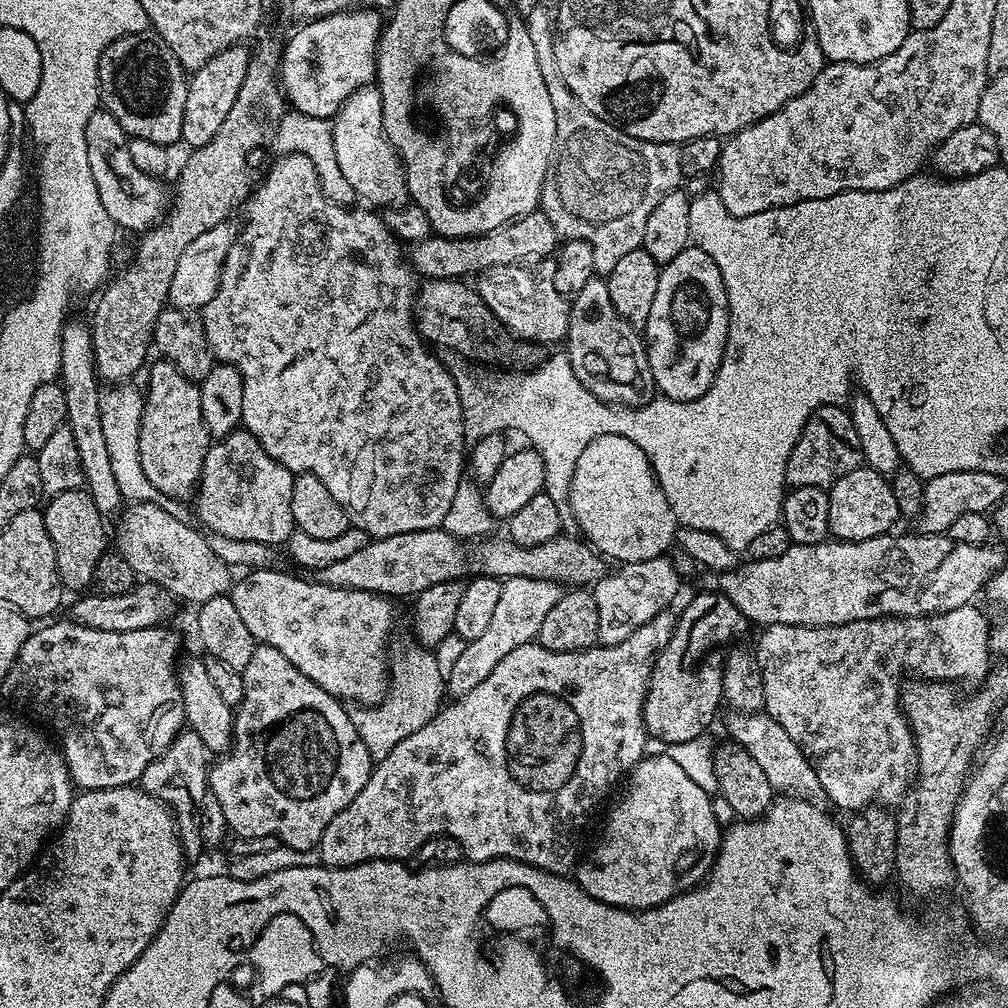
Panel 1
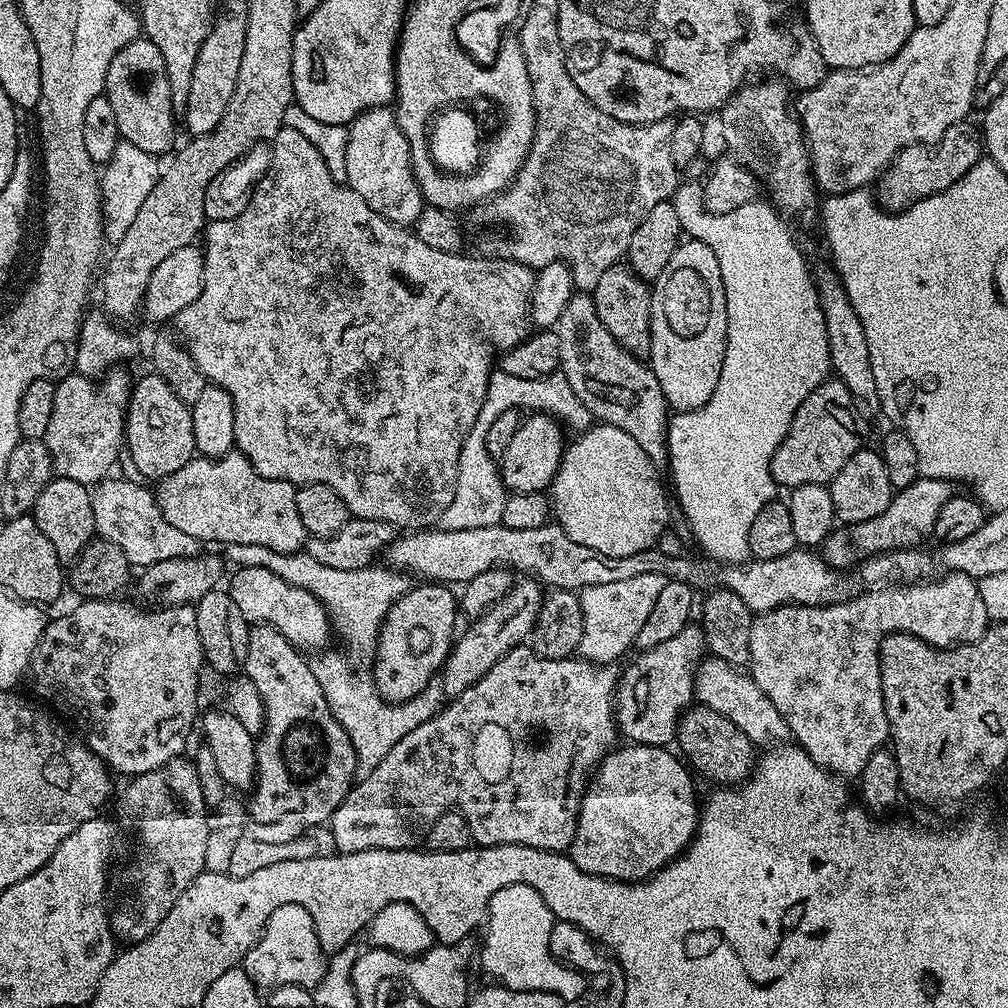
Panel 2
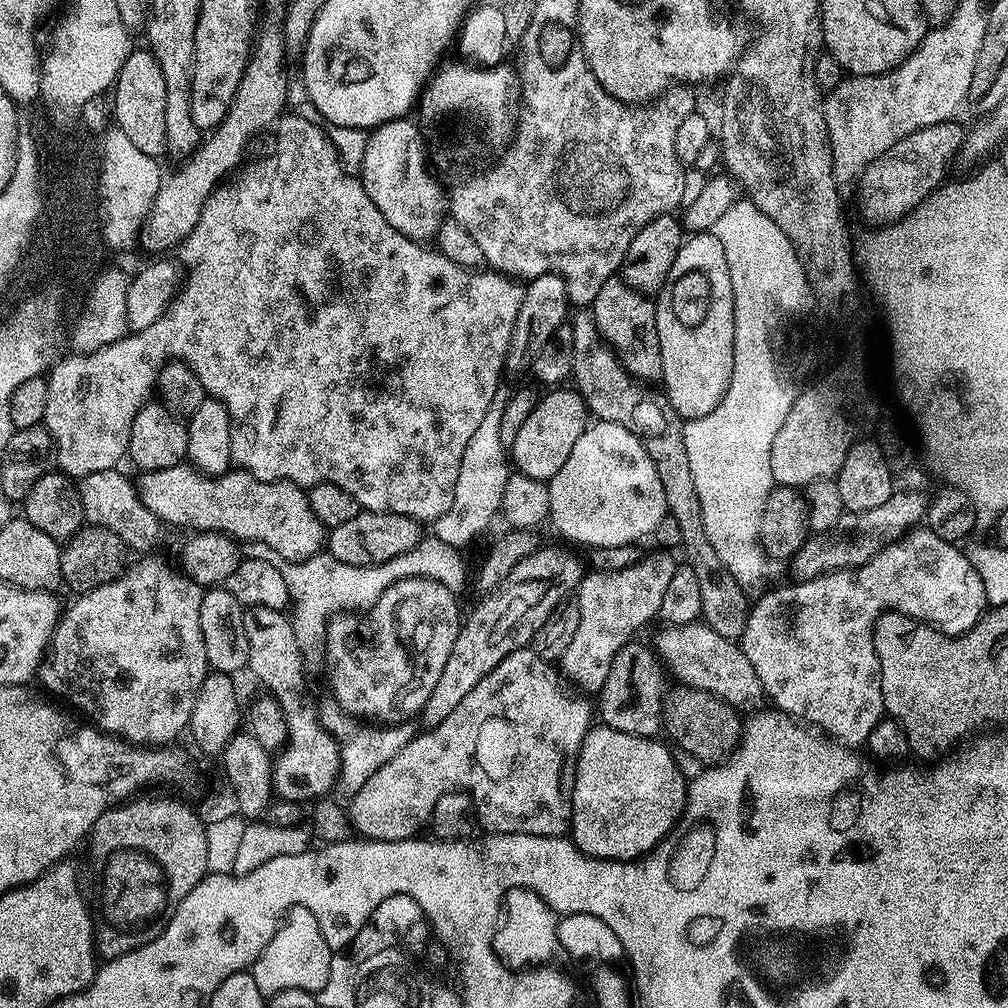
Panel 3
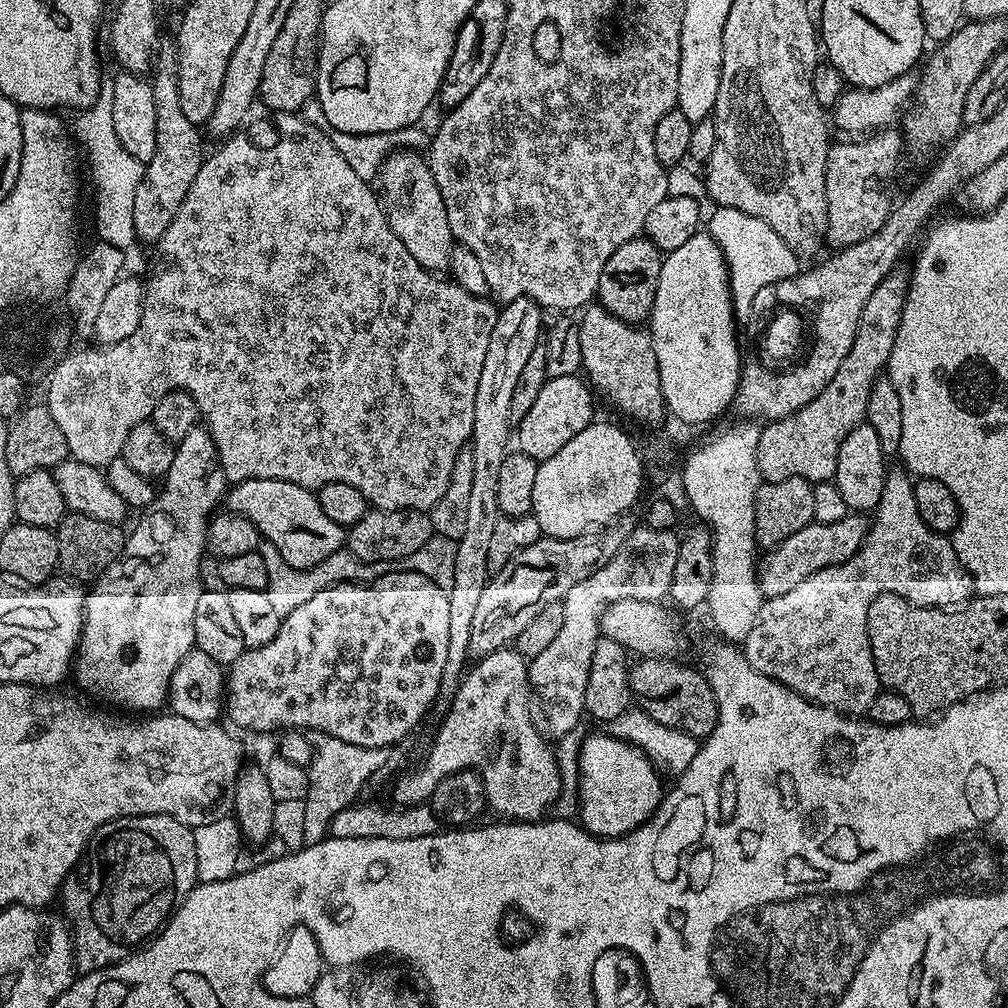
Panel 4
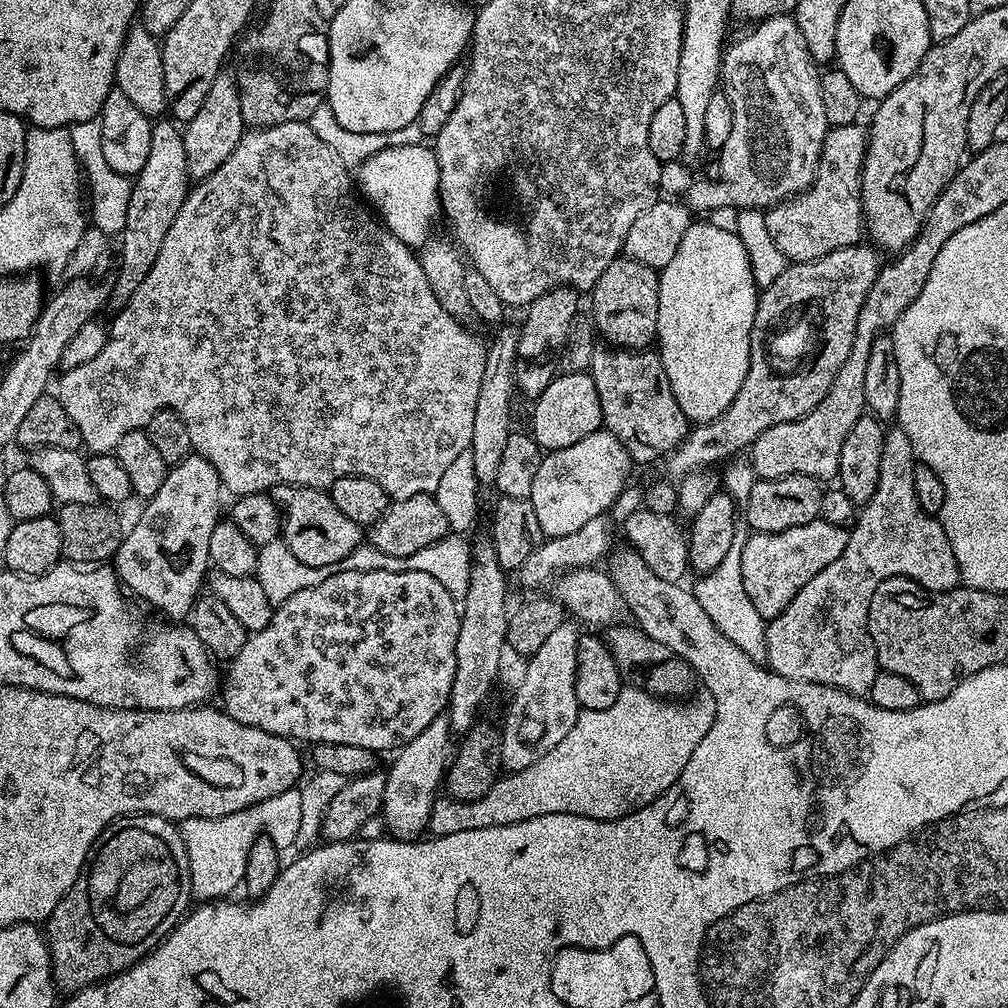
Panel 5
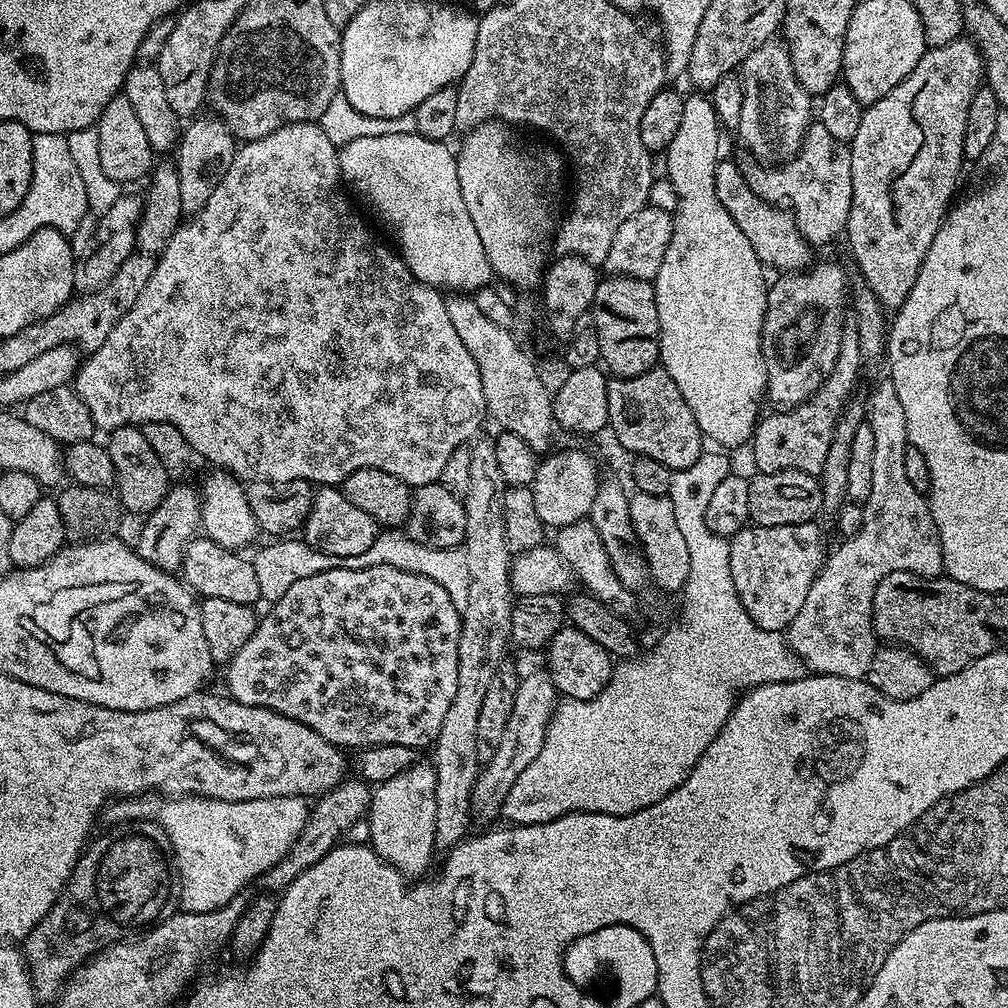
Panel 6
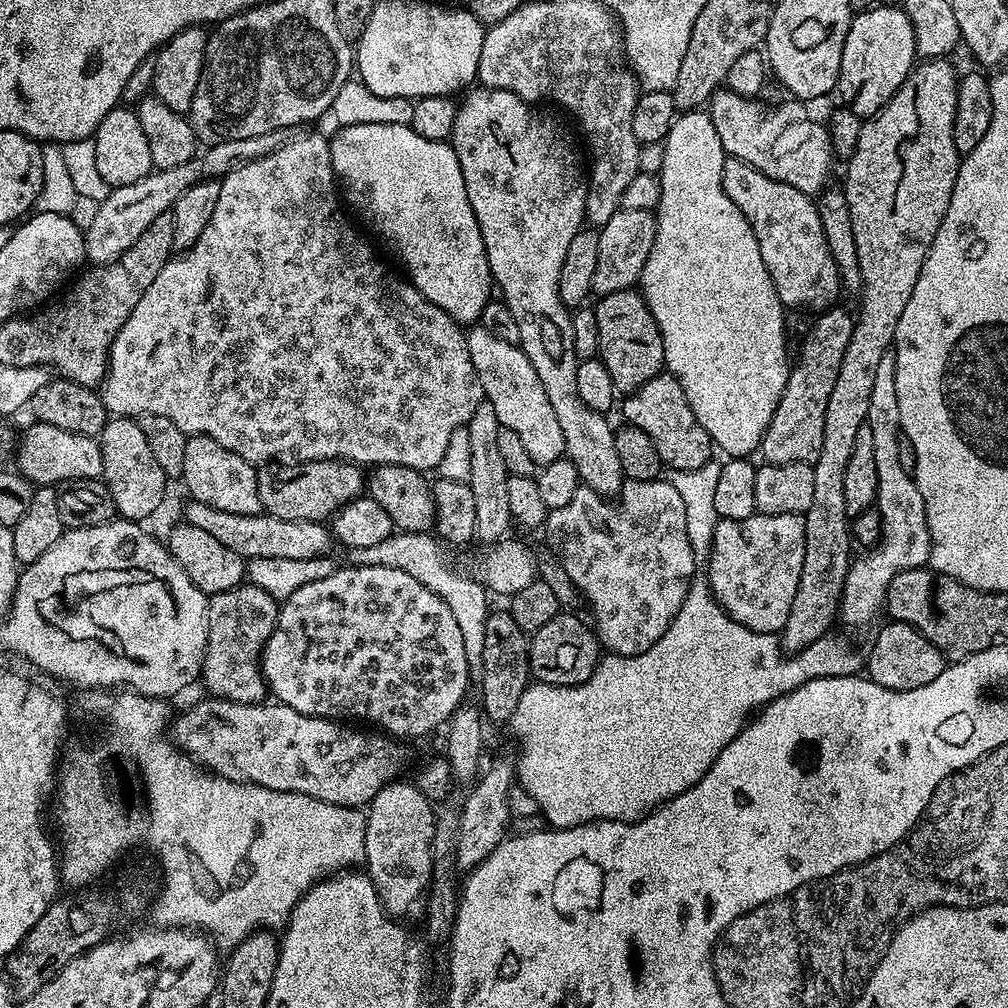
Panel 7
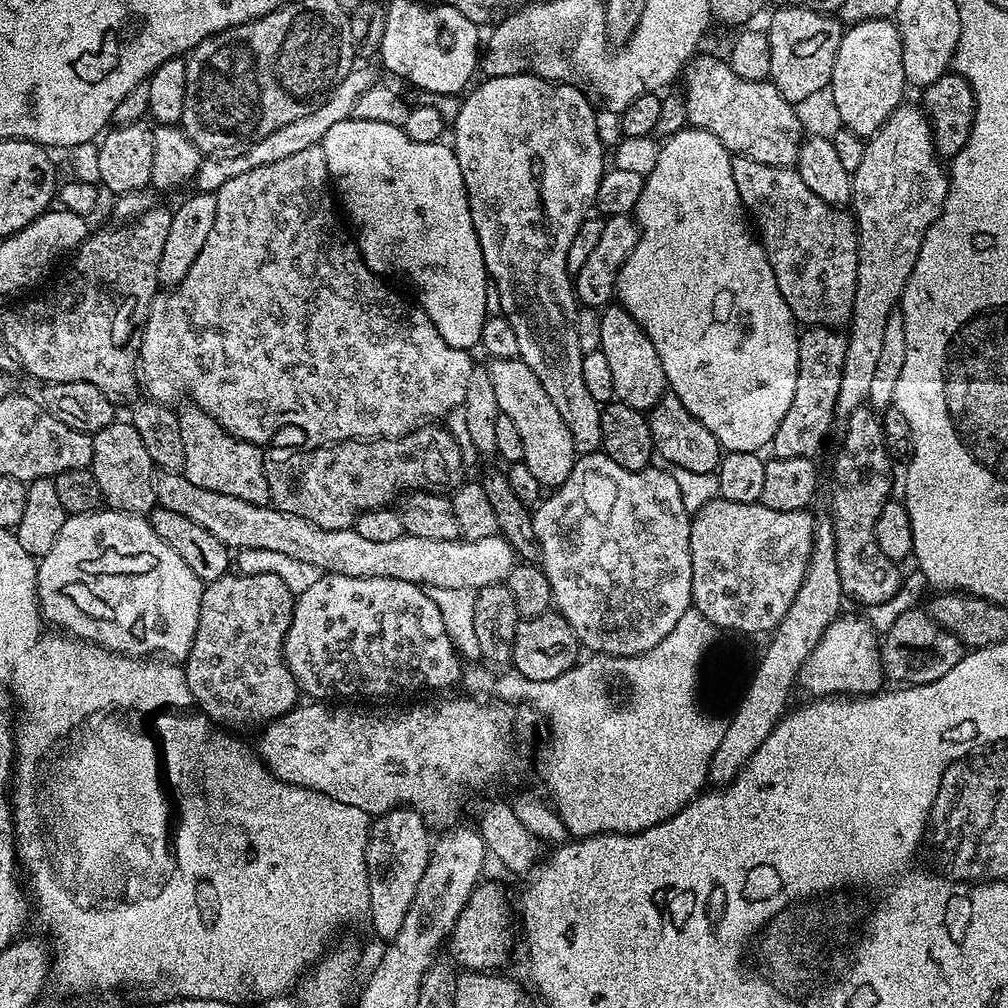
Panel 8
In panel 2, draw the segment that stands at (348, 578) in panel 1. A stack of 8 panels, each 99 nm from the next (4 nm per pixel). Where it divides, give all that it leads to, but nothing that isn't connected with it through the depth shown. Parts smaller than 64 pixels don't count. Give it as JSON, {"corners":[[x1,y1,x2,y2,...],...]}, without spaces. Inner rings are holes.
{"corners":[[556,522,529,530,514,530,502,523,456,531,417,529,393,540,386,559,397,571,414,572,420,578,443,584,465,584,470,578,476,578,483,571,496,567,509,567,513,571,533,576,545,585,550,584,549,587,565,591,622,582,639,574,662,574,666,580,676,580,676,572,668,572,668,564,676,564,676,557,666,556,656,547,630,556,606,556,572,540]]}

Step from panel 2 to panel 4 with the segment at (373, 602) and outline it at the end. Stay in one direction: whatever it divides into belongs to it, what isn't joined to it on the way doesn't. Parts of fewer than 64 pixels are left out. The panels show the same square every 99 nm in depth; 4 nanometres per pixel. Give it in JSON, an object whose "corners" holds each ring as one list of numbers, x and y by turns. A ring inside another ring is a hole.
{"corners":[[437,534,430,538,430,542,426,542,426,546,422,546,422,550,410,554,410,558,405,560,379,560,373,564,367,564,358,558,354,558,354,554,350,551,341,550,330,554,330,558,326,558,326,562,318,562,318,566,313,568,295,568,286,563,282,554,278,554,278,550,272,544,261,543,258,549,258,555,262,558,262,562,266,562,268,597,282,618,288,616,290,610,298,610,298,606,302,606,302,602,314,598,314,594,318,594,318,590,326,590,331,584,377,580,379,576,386,575,388,571,417,572,426,578,430,578,430,582,434,582,438,587,447,590,454,582,455,553,456,541]]}

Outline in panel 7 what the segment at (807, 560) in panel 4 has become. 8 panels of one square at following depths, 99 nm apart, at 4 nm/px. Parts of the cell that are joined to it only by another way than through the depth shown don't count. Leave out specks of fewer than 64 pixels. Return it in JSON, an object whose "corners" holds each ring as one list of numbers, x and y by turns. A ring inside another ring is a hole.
{"corners":[[757,512,741,520,719,519,706,559,706,583,712,596,734,622,755,632,780,634,786,626,786,618,790,618,794,594,798,594,803,557,803,516]]}

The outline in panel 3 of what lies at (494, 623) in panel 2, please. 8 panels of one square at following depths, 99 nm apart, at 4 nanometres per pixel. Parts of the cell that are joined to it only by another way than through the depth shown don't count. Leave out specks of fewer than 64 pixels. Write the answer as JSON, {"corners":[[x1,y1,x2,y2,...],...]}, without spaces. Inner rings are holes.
{"corners":[[540,546,518,562,493,593,484,599,460,627,458,638,437,685,426,698,418,722,423,729,436,728,450,716,452,710,494,668,516,649,527,647,538,629,567,596,579,587,586,574,568,550,558,546]]}

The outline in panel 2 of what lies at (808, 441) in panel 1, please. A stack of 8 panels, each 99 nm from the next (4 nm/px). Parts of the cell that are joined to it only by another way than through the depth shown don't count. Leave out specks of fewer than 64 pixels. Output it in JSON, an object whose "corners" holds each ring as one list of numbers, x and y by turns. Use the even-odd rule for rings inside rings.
{"corners":[[838,379,825,380,804,399,802,406,798,406,788,432,772,459,773,481,779,487,781,484,784,490,807,484,831,484,838,470,854,458,859,448,865,447,863,422,850,390,846,390]]}

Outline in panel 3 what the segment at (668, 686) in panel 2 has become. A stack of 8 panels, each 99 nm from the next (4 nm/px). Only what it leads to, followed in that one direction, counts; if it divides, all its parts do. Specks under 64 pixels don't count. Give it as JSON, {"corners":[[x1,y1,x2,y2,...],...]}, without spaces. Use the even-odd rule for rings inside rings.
{"corners":[[629,642,626,646,622,646,622,650,618,650,610,662,609,673,606,674,606,680,602,682,598,693,598,699,600,699,598,720,605,728,622,730,626,734,634,734,635,736,655,737,656,731,659,733,662,728,662,699,666,690,666,683,664,684,666,672,649,645,647,648,644,644,636,643]]}

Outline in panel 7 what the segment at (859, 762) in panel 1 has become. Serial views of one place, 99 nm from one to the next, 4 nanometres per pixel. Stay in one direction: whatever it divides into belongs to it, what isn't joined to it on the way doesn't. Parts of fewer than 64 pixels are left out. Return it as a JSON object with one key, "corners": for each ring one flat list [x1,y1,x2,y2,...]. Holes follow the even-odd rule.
{"corners":[[888,351,878,362,878,370,874,374,874,387,870,394,870,410,868,411,867,428,870,438,874,438,874,468,878,470,878,490,876,491,875,509,880,514,880,542,869,547,865,556,857,555,848,565,848,573,844,582,844,593,840,596,838,609,839,619,848,624,868,624,876,616,876,611,881,611,888,595,888,587,894,577,900,572,911,568,923,568,930,558,930,530,926,522,926,506,922,502,922,494,918,490,913,473,907,472,902,467,898,458,898,438,902,434,900,415,898,414,898,386,896,385,896,354]]}

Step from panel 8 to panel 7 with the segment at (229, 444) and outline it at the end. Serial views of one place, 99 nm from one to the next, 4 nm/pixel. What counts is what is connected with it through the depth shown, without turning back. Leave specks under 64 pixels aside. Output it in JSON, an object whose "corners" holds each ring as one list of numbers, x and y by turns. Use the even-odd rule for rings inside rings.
{"corners":[[188,436,182,484,188,487,192,500,214,506,214,510,226,510,230,514,261,515,256,468,246,462,246,458,234,454,234,450,218,446,218,442,209,436]]}

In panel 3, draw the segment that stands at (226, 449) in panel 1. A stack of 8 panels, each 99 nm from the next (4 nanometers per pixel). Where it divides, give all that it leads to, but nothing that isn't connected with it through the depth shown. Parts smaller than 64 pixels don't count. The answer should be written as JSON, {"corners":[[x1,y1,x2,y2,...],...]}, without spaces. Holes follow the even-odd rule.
{"corners":[[187,463,175,464,166,470,154,470,153,472,140,472,134,480,136,492,140,495,142,506,146,506,146,510,150,510,150,514,154,514,156,519,165,525,177,524,180,528,192,528,193,533,198,532,224,532,231,536,237,542,251,542,253,544,265,544,270,546,270,550,278,550,278,554,282,554,284,560,299,562,316,555,326,544,326,529,322,522,318,522,318,518,314,514,314,510,310,510,310,502,308,501,308,493,299,484,291,484,289,480,259,480,243,470,229,470,223,472,220,476,205,476,203,473,196,471,195,468]]}

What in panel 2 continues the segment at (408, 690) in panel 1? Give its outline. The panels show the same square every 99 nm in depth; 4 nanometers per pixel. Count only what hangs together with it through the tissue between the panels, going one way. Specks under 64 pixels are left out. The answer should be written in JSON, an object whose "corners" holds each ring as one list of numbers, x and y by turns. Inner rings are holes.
{"corners":[[352,636,342,638,347,650,345,668,339,668,332,658,326,662,322,656,312,656,307,661,310,672,326,697,330,712,350,735,356,756,356,776,357,779,364,779,373,773,374,767,386,758,406,734,410,734,439,712,444,695,441,683,433,680,407,702,400,705,388,703,381,698,374,675,379,637,376,636,373,640,352,640]]}

